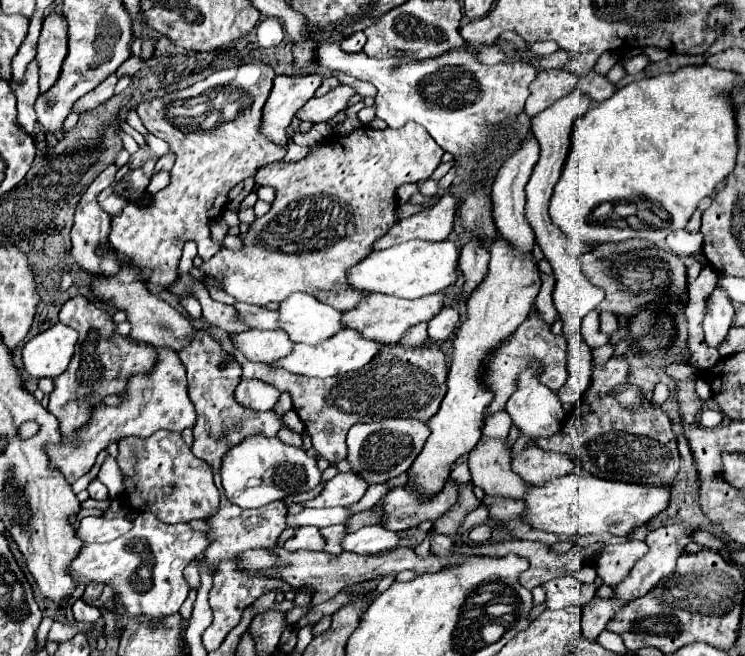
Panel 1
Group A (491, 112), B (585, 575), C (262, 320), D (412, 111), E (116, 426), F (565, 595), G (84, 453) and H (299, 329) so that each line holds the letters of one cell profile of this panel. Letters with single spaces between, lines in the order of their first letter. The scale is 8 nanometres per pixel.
A D
B
C
E G
F
H

